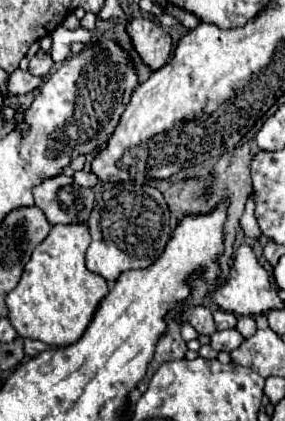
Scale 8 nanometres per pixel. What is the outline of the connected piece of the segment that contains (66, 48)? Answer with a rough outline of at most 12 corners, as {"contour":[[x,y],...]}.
{"contour":[[58,27],[50,49],[54,61],[70,55],[70,43],[88,43],[92,31]]}

